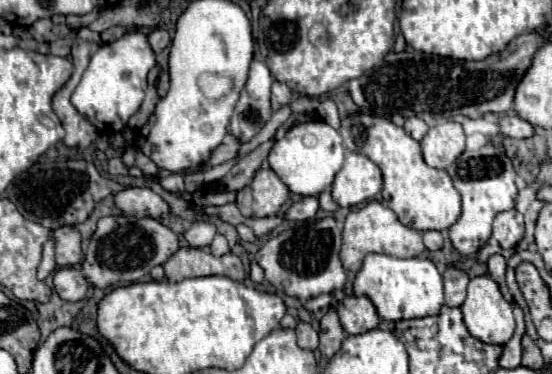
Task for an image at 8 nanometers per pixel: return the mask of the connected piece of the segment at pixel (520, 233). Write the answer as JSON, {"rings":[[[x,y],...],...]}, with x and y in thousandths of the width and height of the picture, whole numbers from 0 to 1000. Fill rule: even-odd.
{"rings":[[[935,559],[902,570],[891,607],[891,634],[906,650],[909,666],[931,666],[949,634],[949,602],[935,586]]]}

